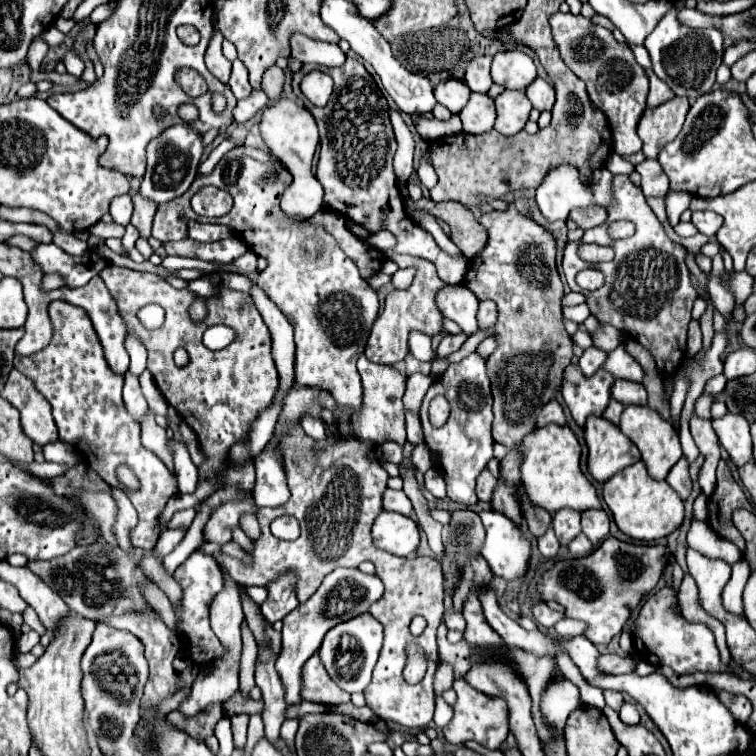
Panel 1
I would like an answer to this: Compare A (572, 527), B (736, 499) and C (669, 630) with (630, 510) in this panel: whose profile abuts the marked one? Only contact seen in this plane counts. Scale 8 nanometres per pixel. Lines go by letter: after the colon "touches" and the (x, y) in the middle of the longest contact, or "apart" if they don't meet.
A: apart
B: apart
C: apart

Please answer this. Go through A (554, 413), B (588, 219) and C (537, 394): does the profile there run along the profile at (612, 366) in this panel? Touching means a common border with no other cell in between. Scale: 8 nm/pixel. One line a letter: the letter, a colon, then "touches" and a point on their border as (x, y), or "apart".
A: apart
B: apart
C: apart

